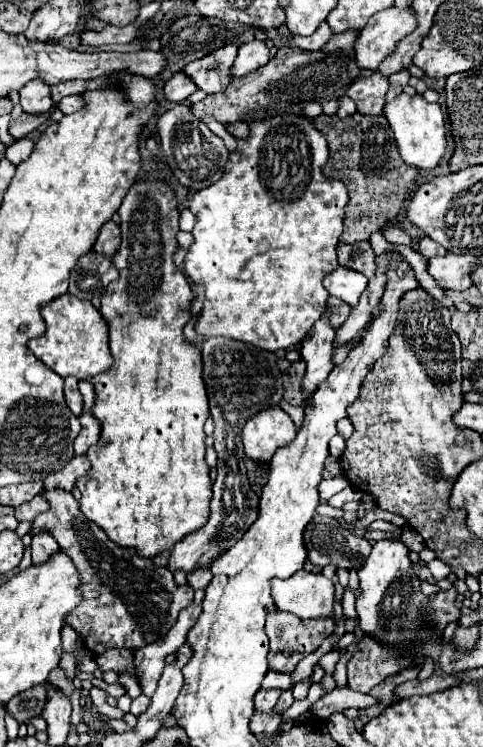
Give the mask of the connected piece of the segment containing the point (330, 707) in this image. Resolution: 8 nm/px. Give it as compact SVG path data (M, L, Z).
M337 687L333 689L331 693L323 695L313 707L309 713L317 715L319 719L327 719L333 711L343 711L343 709L349 709L349 707L357 707L357 709L365 709L365 707L371 707L375 705L377 699L373 699L371 695L365 695L365 693L357 693L349 687Z

